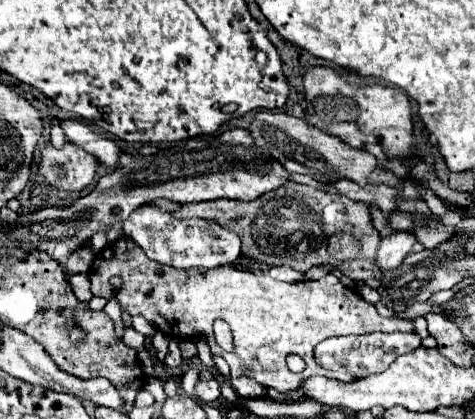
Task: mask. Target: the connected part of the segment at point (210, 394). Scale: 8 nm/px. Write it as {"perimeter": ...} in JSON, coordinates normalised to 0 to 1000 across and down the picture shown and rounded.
{"perimeter":[[[451,902],[446,907],[417,907],[413,936],[425,959],[455,959],[463,950],[463,916]]]}

